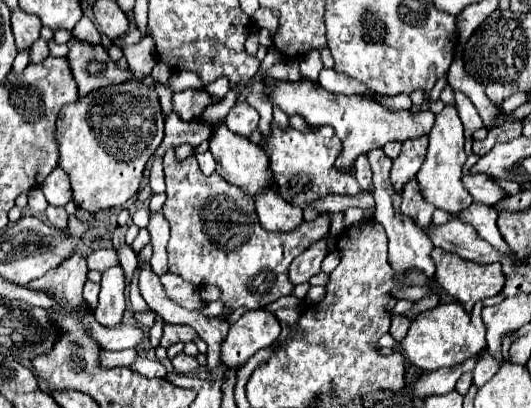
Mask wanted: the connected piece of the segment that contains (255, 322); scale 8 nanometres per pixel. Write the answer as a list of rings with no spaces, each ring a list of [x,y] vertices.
[[[265,309],[245,311],[245,315],[239,317],[229,329],[227,339],[223,341],[221,359],[227,367],[245,365],[247,359],[259,349],[273,345],[279,333],[281,325],[275,313]]]

